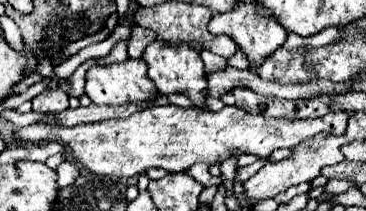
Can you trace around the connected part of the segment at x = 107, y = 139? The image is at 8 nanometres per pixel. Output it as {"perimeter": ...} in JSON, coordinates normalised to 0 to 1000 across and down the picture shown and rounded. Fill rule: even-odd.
{"perimeter":[[[418,498],[407,517],[363,536],[347,564],[270,573],[254,592],[150,602],[96,583],[85,602],[52,611],[46,649],[63,668],[161,668],[172,687],[189,687],[205,725],[210,782],[243,801],[249,820],[303,848],[347,848],[363,829],[385,829],[413,791],[489,820],[516,801],[527,773],[587,782],[658,725],[735,744],[751,706],[801,706],[806,687],[861,649],[866,630],[937,640],[954,555],[954,526],[915,526],[872,564],[784,573],[719,545],[680,545],[653,507],[609,507],[587,536],[538,526],[533,507],[500,517],[484,498]]]}

